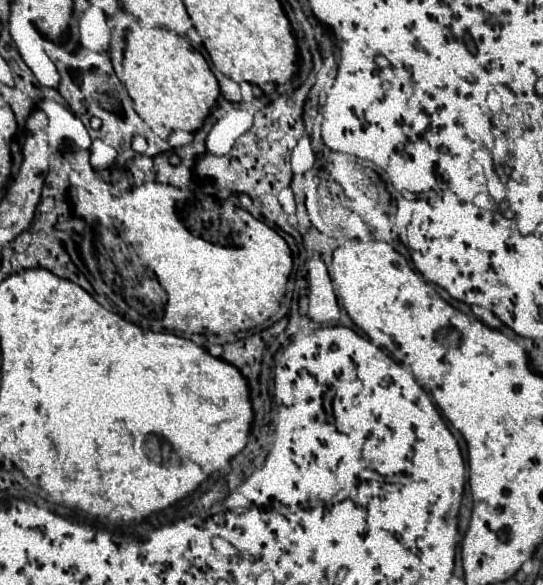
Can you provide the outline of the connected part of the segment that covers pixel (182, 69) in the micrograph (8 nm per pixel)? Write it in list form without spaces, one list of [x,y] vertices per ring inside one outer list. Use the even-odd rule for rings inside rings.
[[[129,28],[125,32],[123,70],[121,82],[135,102],[137,114],[149,116],[169,130],[193,132],[201,128],[219,94],[205,58],[183,36],[167,28]]]

